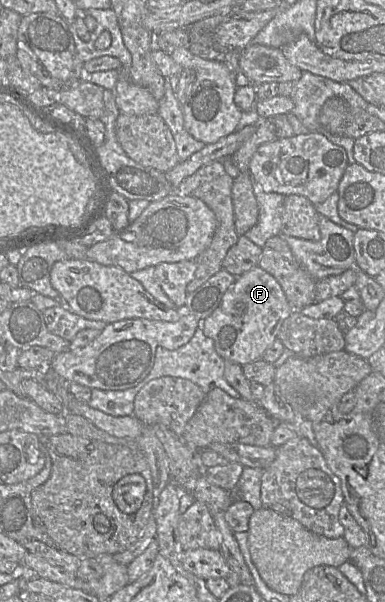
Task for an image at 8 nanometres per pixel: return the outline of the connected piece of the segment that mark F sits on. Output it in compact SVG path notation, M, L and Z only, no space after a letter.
M255 266L236 278L220 306L201 321L201 328L205 336L213 340L216 352L225 362L243 366L262 359L291 313L291 306L278 281L260 266Z

